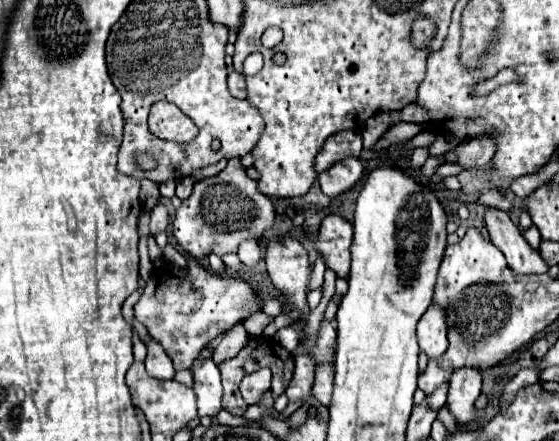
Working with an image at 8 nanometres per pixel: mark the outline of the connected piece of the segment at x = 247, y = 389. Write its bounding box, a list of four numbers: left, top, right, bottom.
[239,368,272,404]

